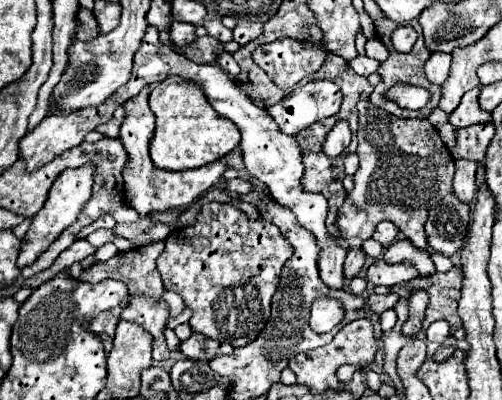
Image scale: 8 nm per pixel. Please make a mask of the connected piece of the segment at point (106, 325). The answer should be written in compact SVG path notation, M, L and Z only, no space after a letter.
M115 307L115 309L111 309L109 313L99 313L99 315L91 321L91 331L97 333L97 335L105 333L105 335L113 337L121 311L123 311L123 309L117 309L117 307Z

